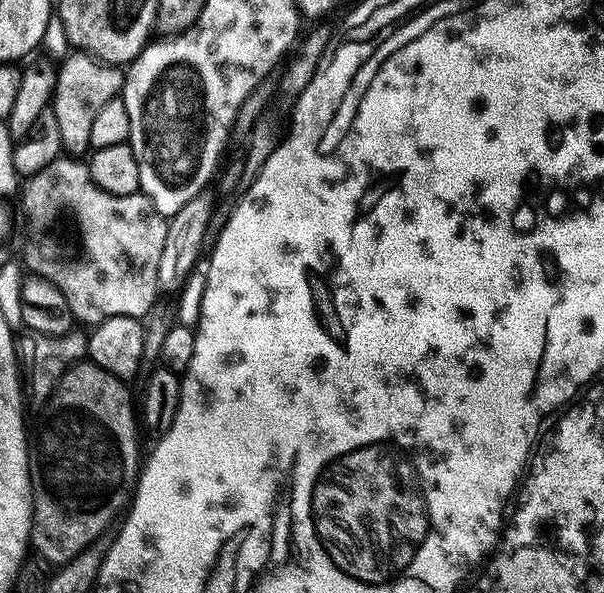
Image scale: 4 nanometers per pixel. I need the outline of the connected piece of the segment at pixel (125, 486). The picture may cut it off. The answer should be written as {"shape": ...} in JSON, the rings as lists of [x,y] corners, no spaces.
{"shape":[[[80,361],[75,365],[68,368],[67,371],[64,372],[63,375],[60,376],[59,383],[56,384],[51,396],[50,402],[47,404],[48,407],[48,424],[44,427],[44,432],[40,435],[40,440],[35,440],[34,443],[34,474],[32,475],[32,538],[30,540],[31,546],[34,548],[34,551],[37,551],[38,554],[41,555],[42,558],[45,559],[46,562],[52,563],[51,565],[63,565],[69,563],[74,557],[78,557],[78,553],[82,553],[91,543],[97,542],[101,538],[100,534],[103,533],[104,530],[107,529],[108,526],[112,523],[112,518],[115,517],[116,514],[119,516],[121,512],[125,510],[126,504],[129,502],[130,496],[133,494],[136,480],[138,478],[138,468],[142,463],[142,455],[140,459],[140,447],[136,444],[136,423],[138,427],[138,411],[132,408],[132,395],[128,392],[129,384],[125,382],[125,380],[119,379],[118,377],[114,377],[110,373],[106,373],[106,369],[102,369],[98,366],[98,364],[93,363],[91,361]]]}

